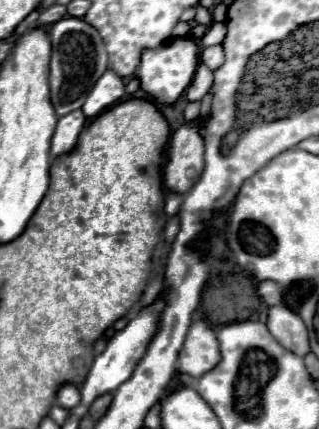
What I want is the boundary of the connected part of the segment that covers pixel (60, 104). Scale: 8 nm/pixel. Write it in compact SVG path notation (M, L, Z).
M71 16L61 18L51 26L49 40L53 46L51 76L49 76L51 102L55 106L57 116L65 116L83 106L91 88L107 70L107 50L103 46L103 38L97 32L97 28L87 24L83 18L71 18Z

